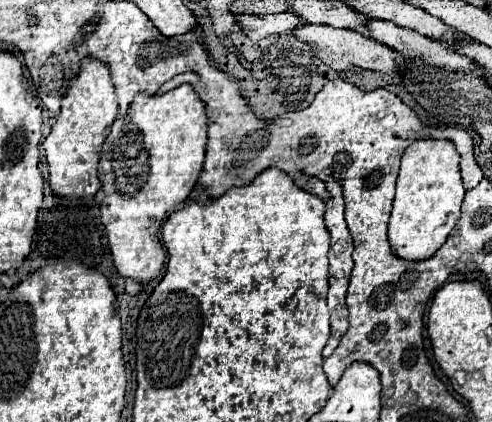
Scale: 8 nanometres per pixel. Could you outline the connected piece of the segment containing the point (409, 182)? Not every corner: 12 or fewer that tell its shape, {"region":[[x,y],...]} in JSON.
{"region":[[455,143],[405,149],[389,219],[399,257],[429,259],[465,195]]}

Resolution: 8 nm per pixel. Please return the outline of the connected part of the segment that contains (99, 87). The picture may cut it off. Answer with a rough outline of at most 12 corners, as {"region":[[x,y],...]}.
{"region":[[87,57],[43,141],[55,195],[99,191],[119,105]]}

